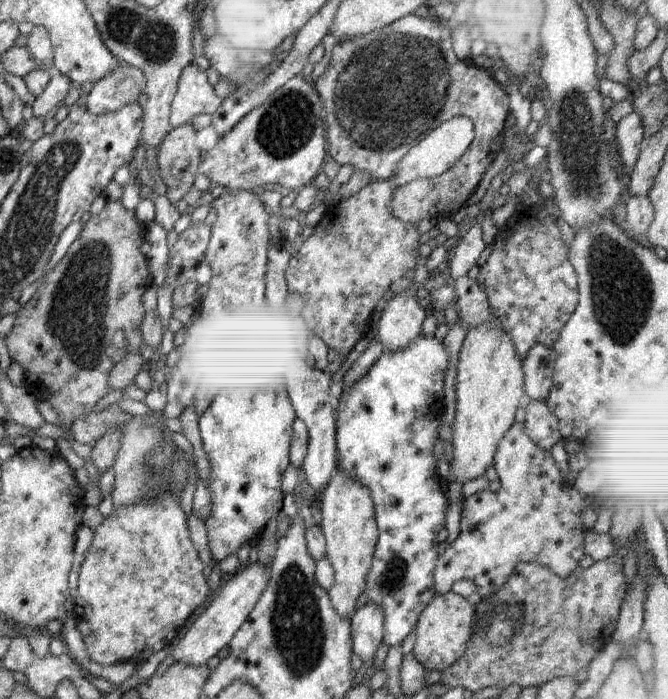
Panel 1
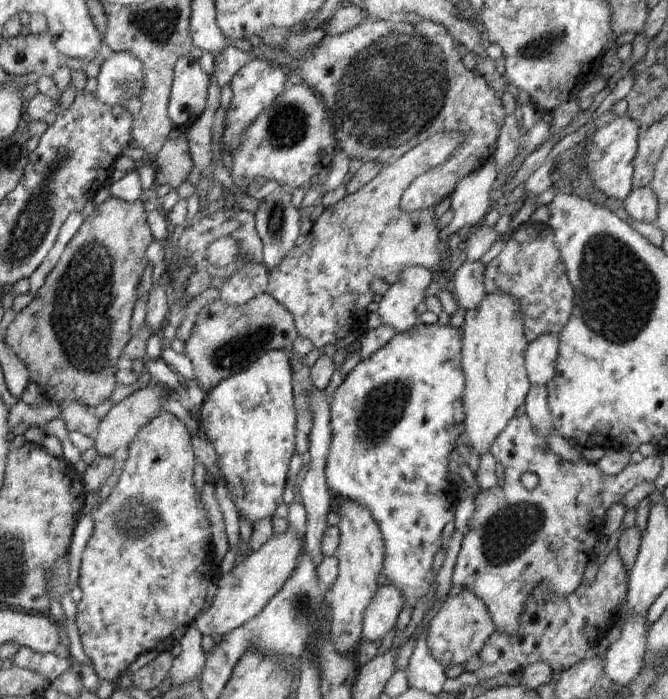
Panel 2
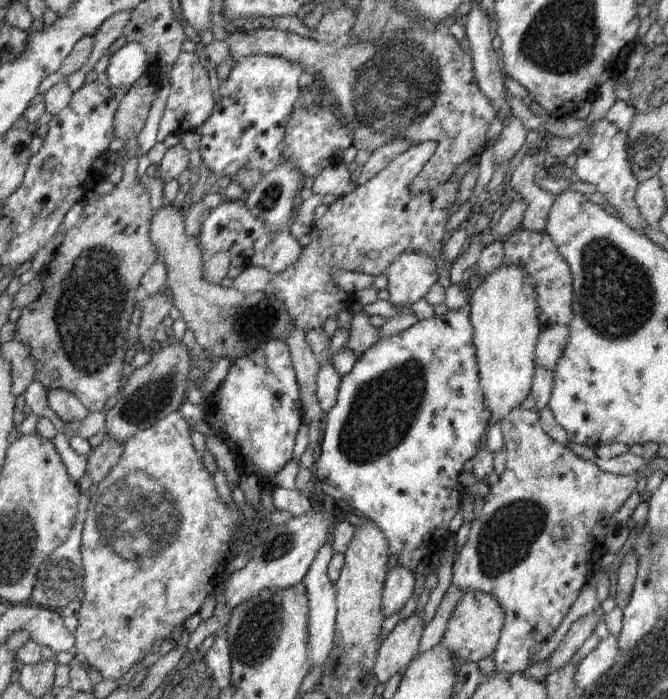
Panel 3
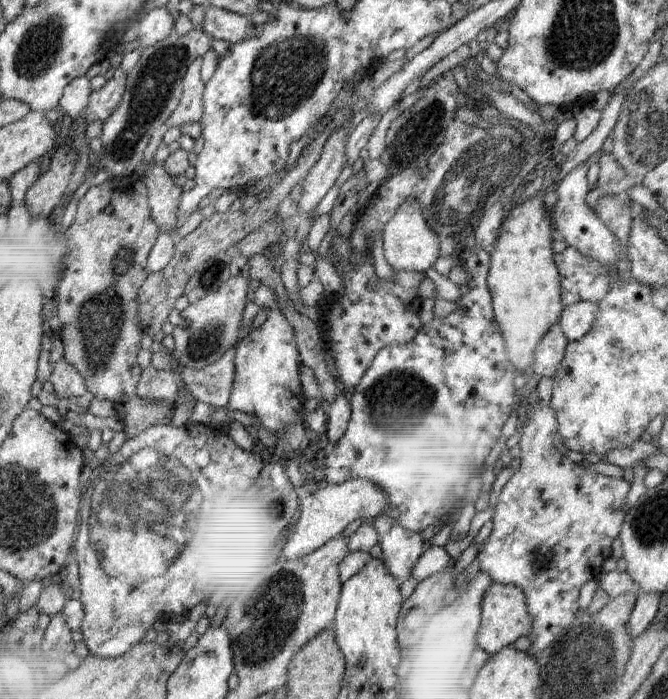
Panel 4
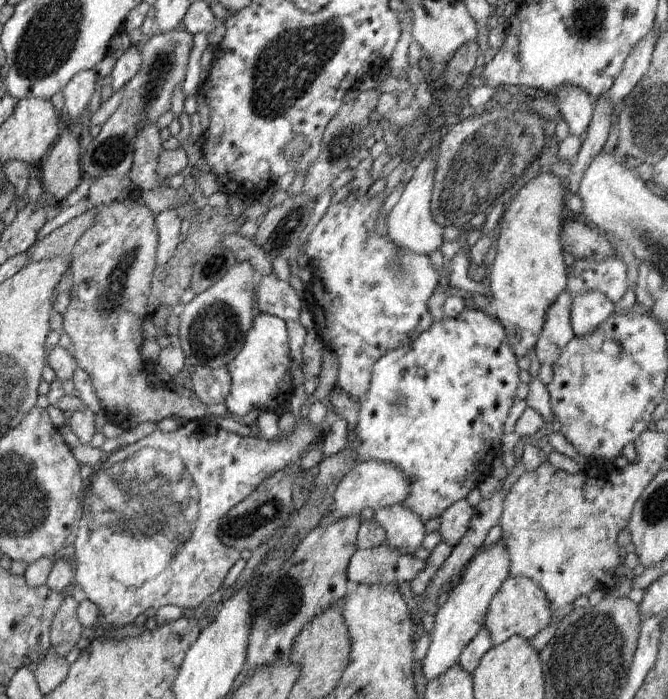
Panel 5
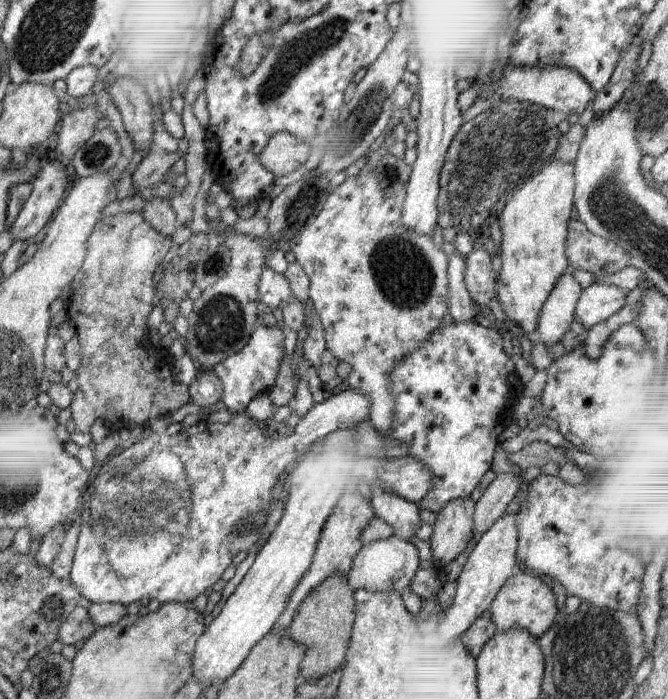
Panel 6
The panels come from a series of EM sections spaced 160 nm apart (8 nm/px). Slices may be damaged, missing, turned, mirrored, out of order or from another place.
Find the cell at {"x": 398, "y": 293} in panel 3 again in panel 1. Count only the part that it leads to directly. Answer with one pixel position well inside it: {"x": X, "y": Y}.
{"x": 403, "y": 322}

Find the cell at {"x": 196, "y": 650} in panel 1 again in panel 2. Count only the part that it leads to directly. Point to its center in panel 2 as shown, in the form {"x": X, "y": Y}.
{"x": 243, "y": 594}

